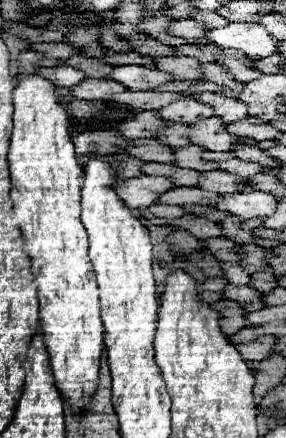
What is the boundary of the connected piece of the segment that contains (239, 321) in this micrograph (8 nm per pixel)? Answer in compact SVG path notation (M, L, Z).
M223 299L219 303L213 303L211 307L221 311L221 315L223 315L223 331L227 331L227 335L235 335L239 329L243 329L247 325L247 321L245 321L247 311L239 303L235 303L231 299Z

